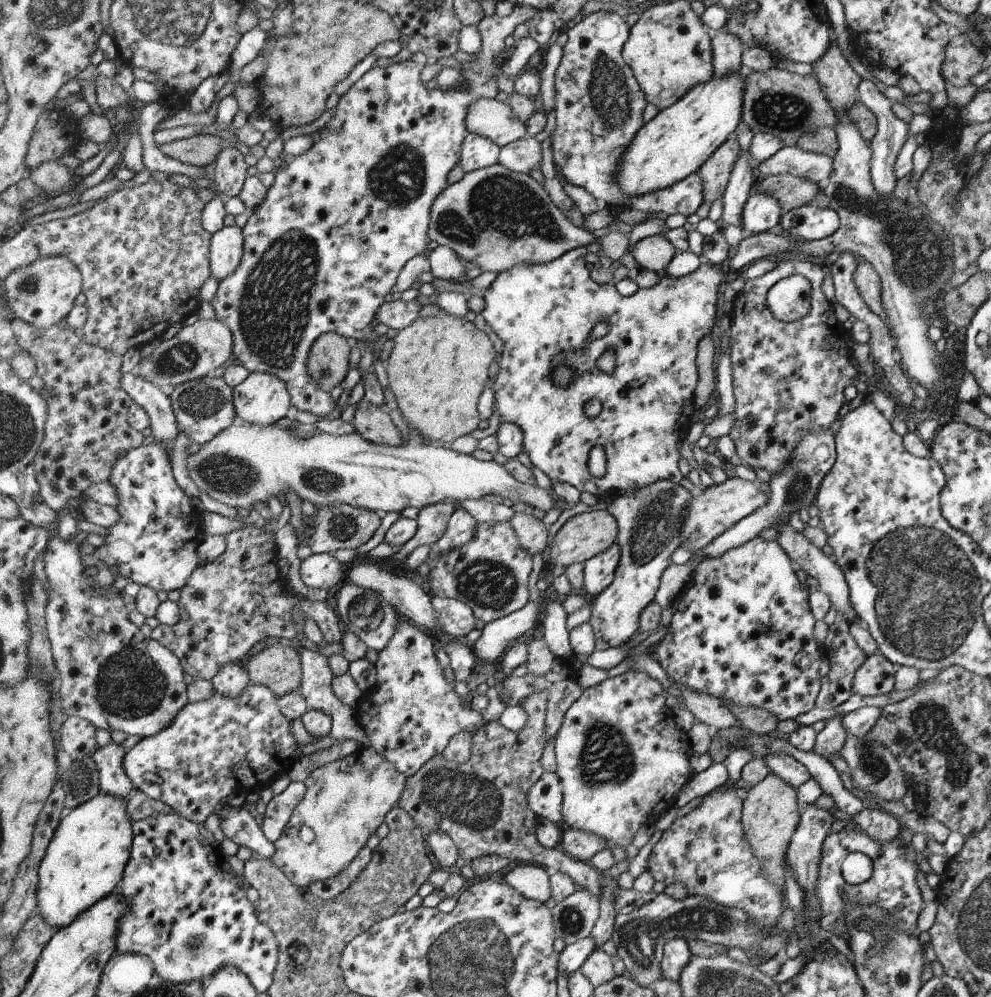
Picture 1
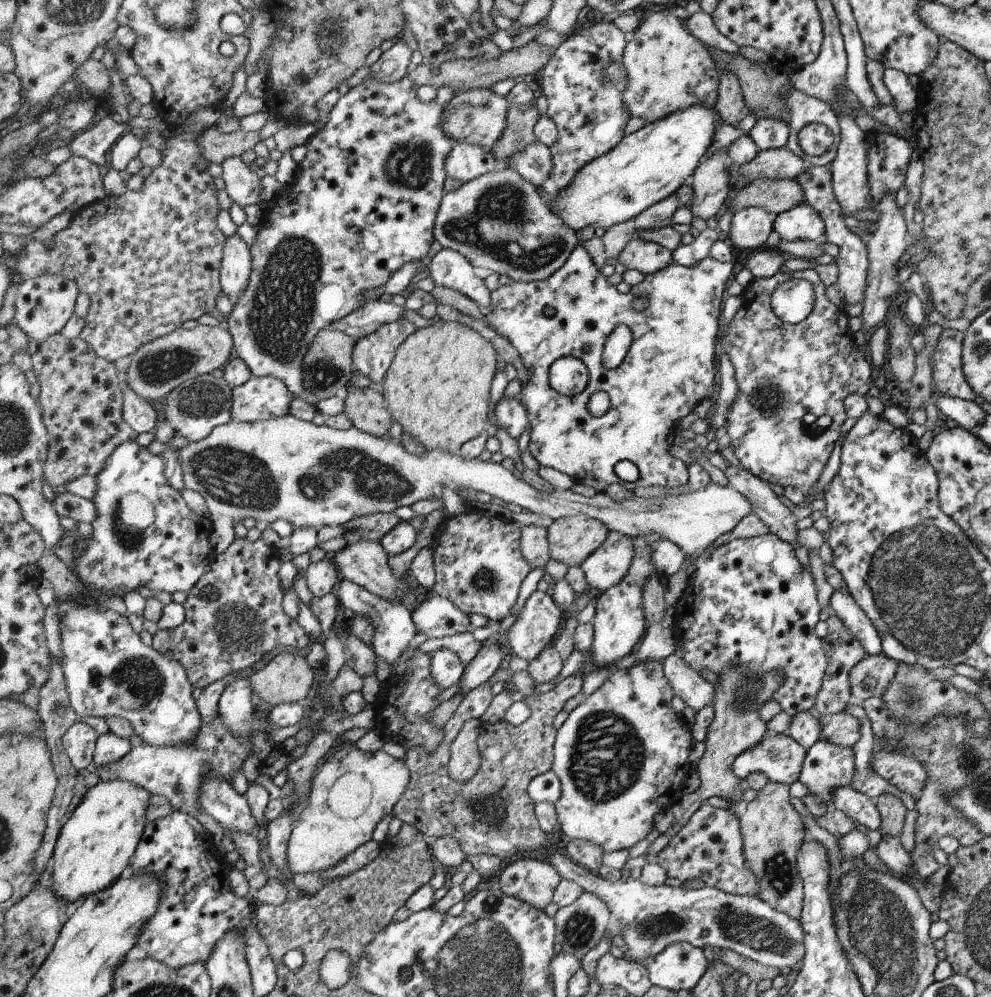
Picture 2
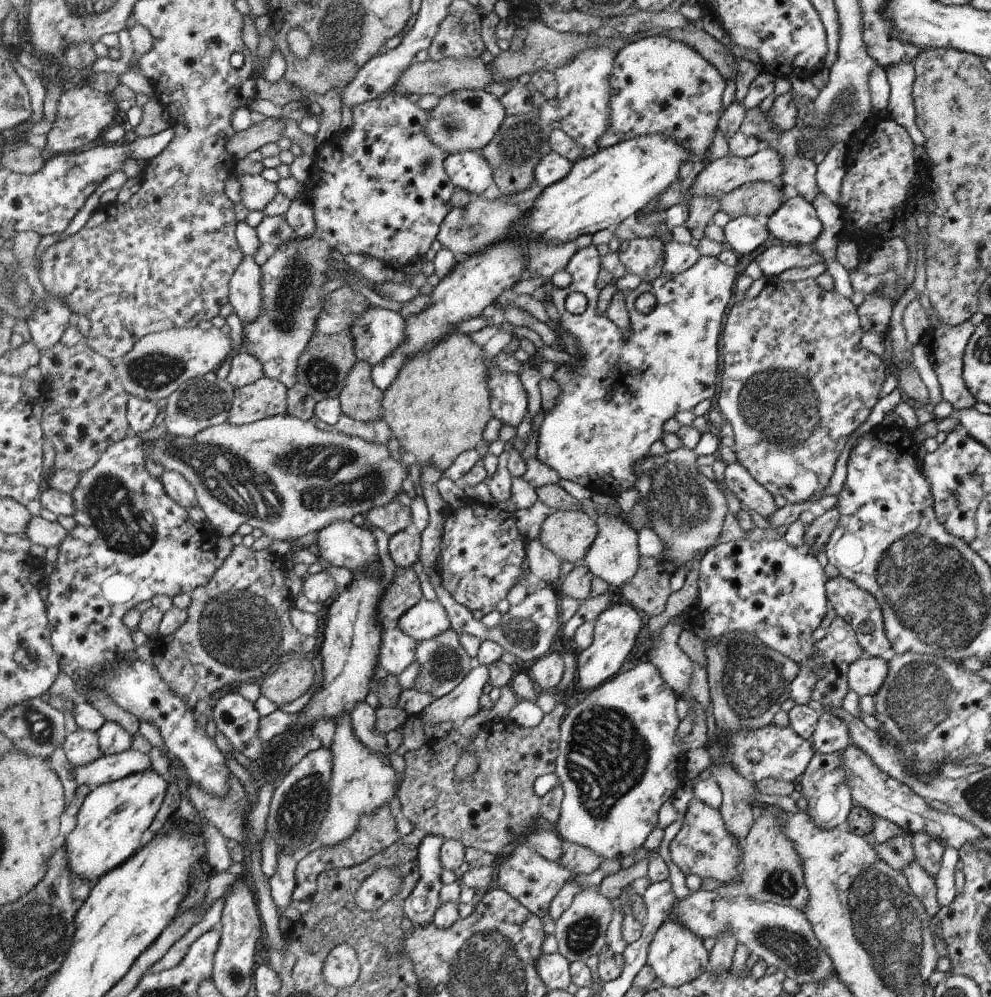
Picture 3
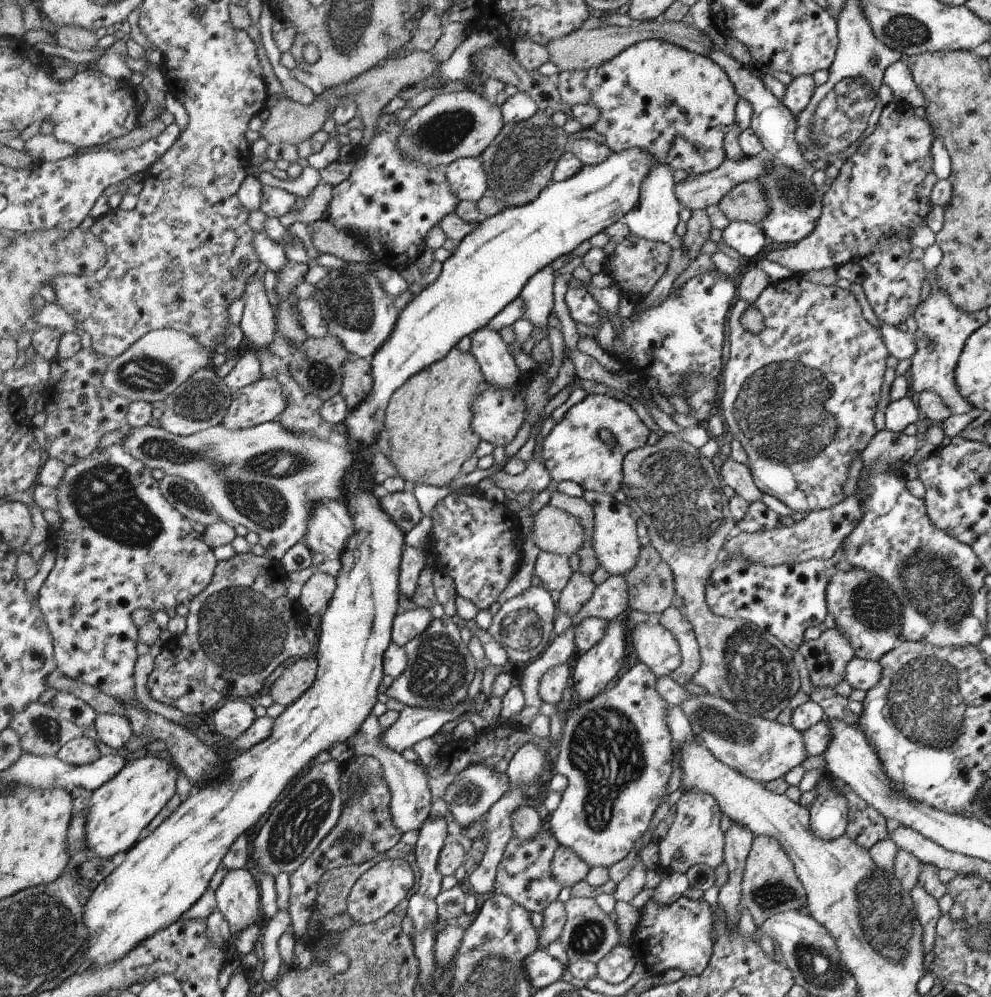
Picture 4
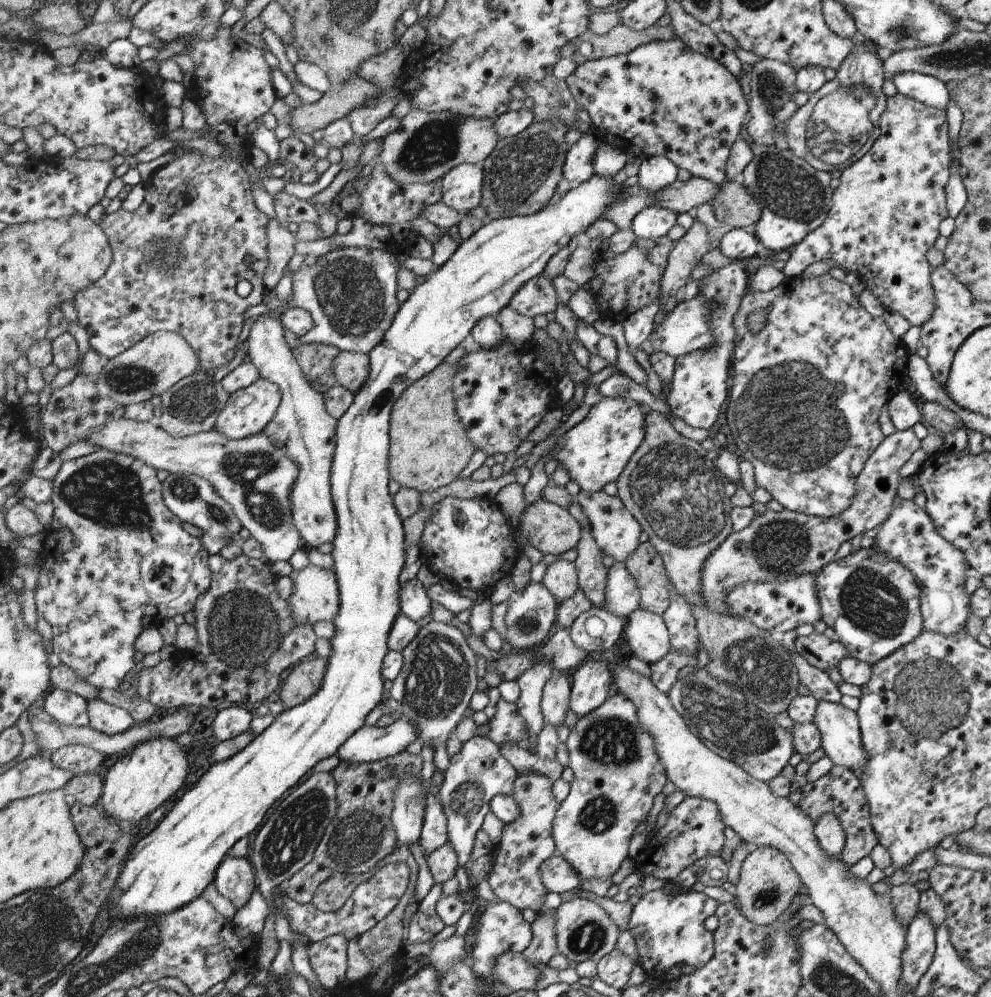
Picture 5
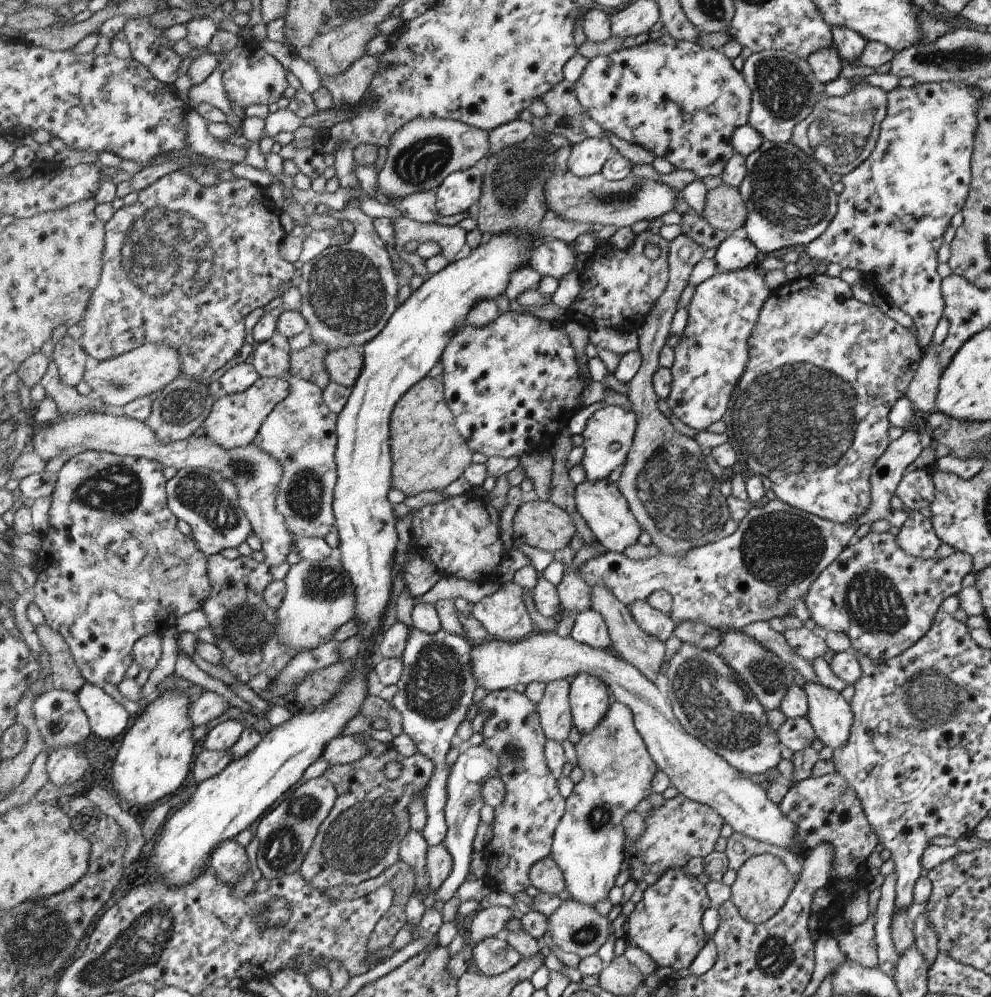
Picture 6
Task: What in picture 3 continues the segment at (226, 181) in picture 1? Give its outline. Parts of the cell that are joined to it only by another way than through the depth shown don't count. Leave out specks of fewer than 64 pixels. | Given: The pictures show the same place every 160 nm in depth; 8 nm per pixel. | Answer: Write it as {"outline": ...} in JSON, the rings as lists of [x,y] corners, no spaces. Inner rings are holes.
{"outline":[[[261,175],[237,177],[241,184],[241,203],[249,211],[263,211],[279,192],[276,183],[264,179]]]}

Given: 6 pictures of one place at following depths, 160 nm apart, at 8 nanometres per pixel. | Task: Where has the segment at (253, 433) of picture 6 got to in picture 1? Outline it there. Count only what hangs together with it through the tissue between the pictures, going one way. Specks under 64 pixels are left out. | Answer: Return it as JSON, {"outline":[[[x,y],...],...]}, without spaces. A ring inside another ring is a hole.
{"outline":[[[260,371],[234,387],[234,404],[241,422],[273,425],[286,416],[293,401],[285,381]]]}

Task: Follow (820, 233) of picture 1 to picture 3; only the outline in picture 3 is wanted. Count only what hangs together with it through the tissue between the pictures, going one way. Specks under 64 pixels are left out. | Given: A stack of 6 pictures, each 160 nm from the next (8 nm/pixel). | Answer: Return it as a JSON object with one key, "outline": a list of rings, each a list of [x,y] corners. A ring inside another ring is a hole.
{"outline":[[[788,188],[786,200],[768,219],[772,236],[786,245],[813,244],[822,230],[822,223],[812,202]]]}

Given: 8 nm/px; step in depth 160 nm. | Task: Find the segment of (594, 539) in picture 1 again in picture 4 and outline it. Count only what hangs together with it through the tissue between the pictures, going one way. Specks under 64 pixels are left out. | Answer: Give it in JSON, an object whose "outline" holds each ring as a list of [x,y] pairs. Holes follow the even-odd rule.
{"outline":[[[548,503],[533,516],[530,537],[542,551],[569,557],[584,546],[586,532],[573,513]]]}

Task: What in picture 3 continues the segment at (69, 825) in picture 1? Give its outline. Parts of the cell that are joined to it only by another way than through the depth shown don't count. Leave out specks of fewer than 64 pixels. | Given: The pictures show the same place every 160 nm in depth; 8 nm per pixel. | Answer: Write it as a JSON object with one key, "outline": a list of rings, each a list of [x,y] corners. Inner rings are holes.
{"outline":[[[150,768],[125,779],[94,788],[78,816],[76,828],[67,836],[71,869],[98,883],[104,875],[121,867],[146,845],[151,826],[164,806],[171,778]]]}

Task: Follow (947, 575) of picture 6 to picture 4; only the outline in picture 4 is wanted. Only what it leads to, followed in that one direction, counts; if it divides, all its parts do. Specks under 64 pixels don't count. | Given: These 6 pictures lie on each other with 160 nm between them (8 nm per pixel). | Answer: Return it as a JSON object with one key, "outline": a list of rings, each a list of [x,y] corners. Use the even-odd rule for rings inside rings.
{"outline":[[[856,567],[848,572],[839,572],[829,580],[827,600],[836,629],[848,639],[856,657],[879,661],[903,640],[901,600],[897,592],[876,573]]]}

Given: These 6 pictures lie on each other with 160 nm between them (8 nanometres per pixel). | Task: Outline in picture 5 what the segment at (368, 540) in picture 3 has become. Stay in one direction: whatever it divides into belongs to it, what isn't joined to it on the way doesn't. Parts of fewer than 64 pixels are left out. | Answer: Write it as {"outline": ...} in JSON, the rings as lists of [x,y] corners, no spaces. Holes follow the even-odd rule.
{"outline":[[[269,312],[256,316],[247,340],[251,363],[262,377],[279,385],[284,394],[264,433],[270,436],[274,445],[284,448],[287,456],[290,456],[300,469],[290,496],[293,523],[301,533],[303,546],[318,548],[320,544],[333,542],[337,535],[330,475],[333,456],[336,454],[338,421],[328,414],[323,393],[319,393],[306,380],[297,357],[284,339],[284,326],[278,318],[271,317]]]}

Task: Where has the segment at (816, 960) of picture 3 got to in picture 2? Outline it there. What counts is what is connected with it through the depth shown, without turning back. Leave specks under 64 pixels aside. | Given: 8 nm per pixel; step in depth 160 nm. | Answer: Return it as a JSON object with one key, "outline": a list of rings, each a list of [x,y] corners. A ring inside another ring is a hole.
{"outline":[[[552,842],[550,855],[550,862],[561,873],[562,879],[570,879],[576,884],[582,885],[585,891],[596,894],[609,905],[610,912],[613,912],[616,918],[615,930],[620,930],[623,934],[626,954],[632,961],[640,963],[646,957],[656,956],[669,944],[682,941],[688,941],[690,944],[703,949],[707,946],[713,946],[717,949],[724,948],[724,950],[728,948],[728,950],[734,950],[746,958],[760,962],[760,964],[774,966],[780,970],[786,966],[792,968],[796,964],[800,964],[805,958],[805,929],[801,921],[791,917],[788,913],[775,909],[773,905],[763,901],[758,894],[733,895],[708,886],[702,889],[689,890],[684,889],[684,887],[673,887],[665,884],[651,887],[638,879],[630,880],[630,878],[627,882],[621,880],[612,882],[608,879],[602,879],[597,873],[592,873],[571,861],[564,851],[558,850],[554,846],[554,842]]]}

